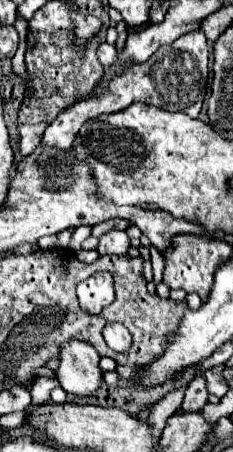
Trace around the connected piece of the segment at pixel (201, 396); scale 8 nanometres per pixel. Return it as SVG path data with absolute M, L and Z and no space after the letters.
M196 376L188 388L186 388L186 394L184 394L184 400L180 404L180 412L196 412L200 410L204 404L208 402L208 390L206 390L206 382L202 376Z

